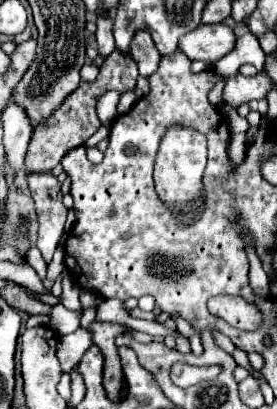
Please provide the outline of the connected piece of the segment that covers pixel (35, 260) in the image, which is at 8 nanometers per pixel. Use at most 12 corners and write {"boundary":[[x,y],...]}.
{"boundary":[[31,248],[26,262],[45,280],[47,263],[38,248]]}

